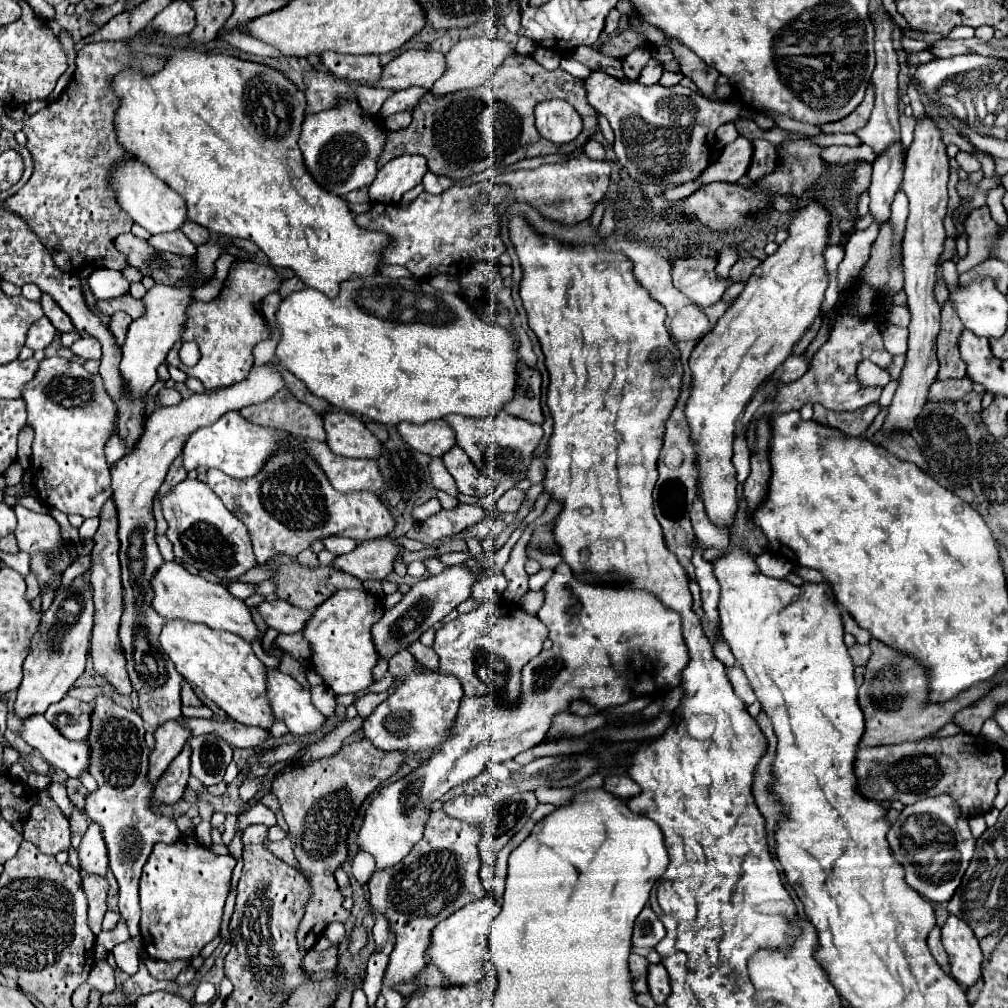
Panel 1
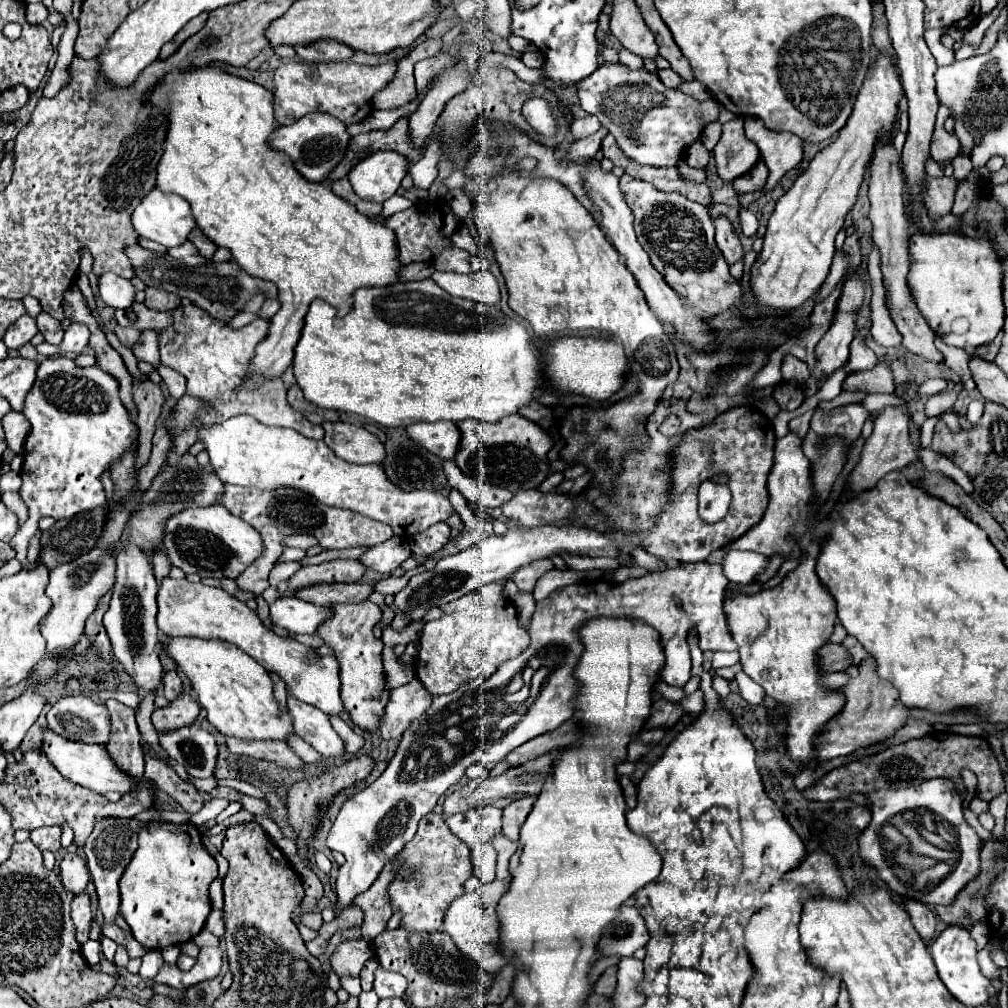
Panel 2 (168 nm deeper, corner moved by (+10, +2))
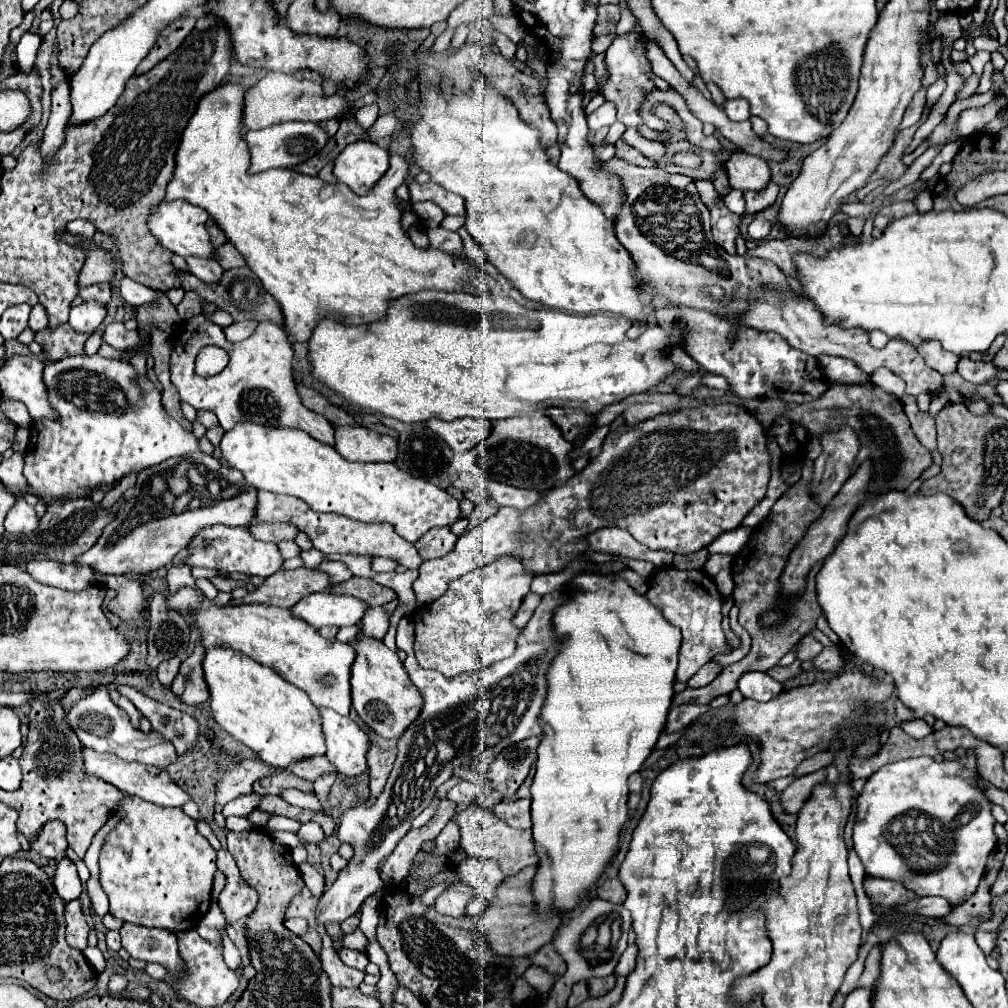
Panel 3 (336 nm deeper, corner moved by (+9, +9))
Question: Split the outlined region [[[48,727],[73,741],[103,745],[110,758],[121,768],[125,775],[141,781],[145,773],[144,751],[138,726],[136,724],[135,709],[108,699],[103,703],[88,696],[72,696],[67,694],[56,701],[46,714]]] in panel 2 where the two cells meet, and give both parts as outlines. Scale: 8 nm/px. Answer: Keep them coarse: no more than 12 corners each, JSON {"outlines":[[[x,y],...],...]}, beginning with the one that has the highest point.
{"outlines":[[[63,696],[47,712],[54,733],[109,742],[106,706]],[[108,699],[109,742],[125,775],[141,781],[144,751],[135,709]]]}

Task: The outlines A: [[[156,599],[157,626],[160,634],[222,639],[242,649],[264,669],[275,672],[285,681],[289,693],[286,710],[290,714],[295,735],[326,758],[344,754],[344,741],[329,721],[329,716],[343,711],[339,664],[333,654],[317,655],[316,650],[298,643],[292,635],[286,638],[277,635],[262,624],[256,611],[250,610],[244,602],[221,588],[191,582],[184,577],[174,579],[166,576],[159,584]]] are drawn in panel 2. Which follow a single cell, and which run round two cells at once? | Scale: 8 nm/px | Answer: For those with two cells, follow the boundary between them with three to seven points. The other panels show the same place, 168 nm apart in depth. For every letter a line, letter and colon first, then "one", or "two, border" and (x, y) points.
A: two, border (289, 694), (291, 693), (299, 700), (316, 706), (328, 716)

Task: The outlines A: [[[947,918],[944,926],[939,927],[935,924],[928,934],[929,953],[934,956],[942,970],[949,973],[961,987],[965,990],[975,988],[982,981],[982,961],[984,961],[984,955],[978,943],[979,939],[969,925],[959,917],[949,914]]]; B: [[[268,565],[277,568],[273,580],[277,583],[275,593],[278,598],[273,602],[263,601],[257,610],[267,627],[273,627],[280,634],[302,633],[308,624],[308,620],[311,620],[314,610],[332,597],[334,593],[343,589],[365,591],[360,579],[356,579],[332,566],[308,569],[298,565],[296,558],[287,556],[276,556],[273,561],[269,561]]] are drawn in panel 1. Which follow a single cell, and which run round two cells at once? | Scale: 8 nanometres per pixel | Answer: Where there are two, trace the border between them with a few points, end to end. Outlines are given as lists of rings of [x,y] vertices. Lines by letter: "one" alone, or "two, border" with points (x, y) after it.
A: two, border (941, 927), (940, 939), (947, 955), (949, 974)
B: two, border (278, 598), (287, 600), (296, 606), (312, 612)

